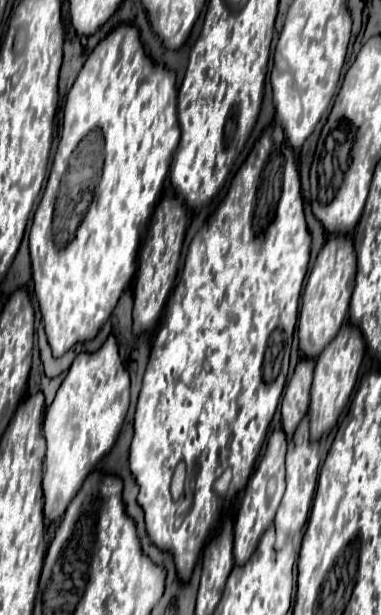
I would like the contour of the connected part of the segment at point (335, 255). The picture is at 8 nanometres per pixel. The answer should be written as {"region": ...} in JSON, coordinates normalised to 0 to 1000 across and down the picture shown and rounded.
{"region":[[[874,382],[837,408],[790,483],[780,541],[785,541],[785,567],[801,574],[801,580],[827,584],[848,571],[848,564],[885,545],[916,502],[916,486],[927,476],[921,454],[932,457],[927,392],[916,382]]]}

